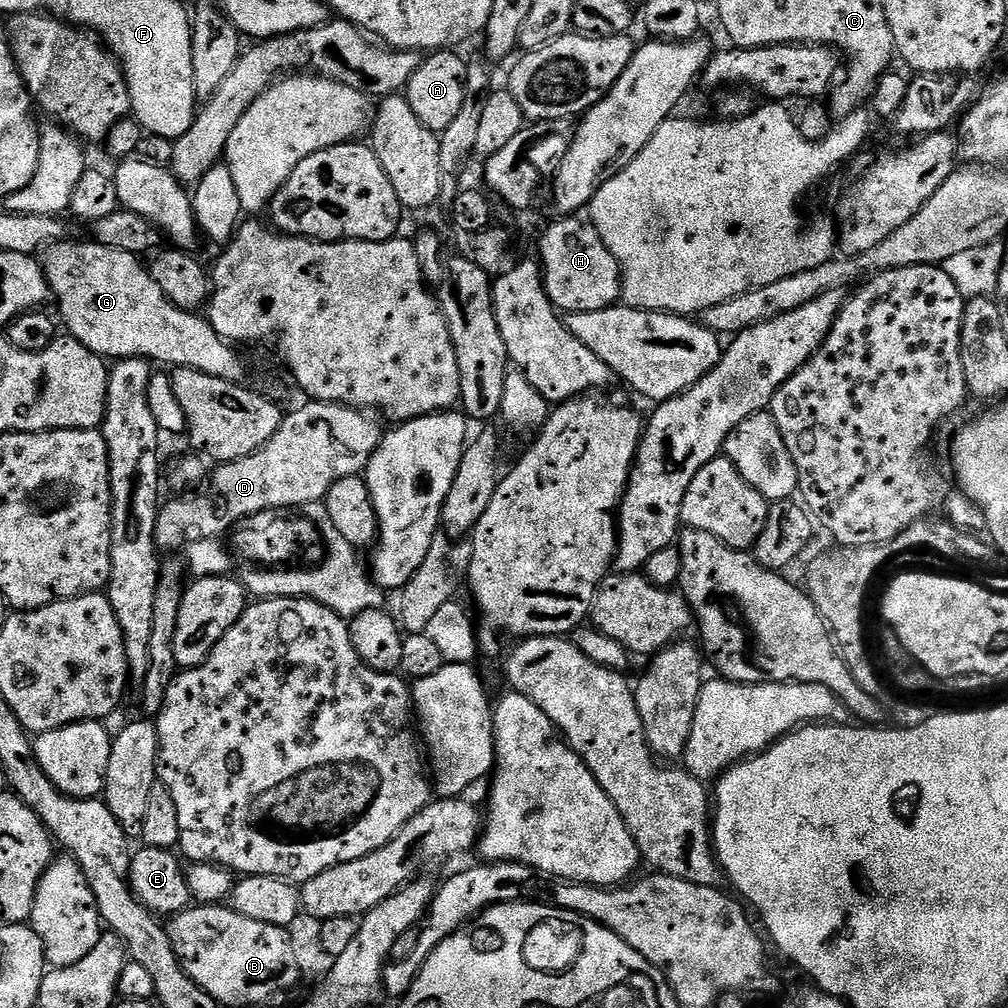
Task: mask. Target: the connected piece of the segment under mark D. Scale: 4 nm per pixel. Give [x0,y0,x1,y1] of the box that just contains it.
[155,403,382,550]

